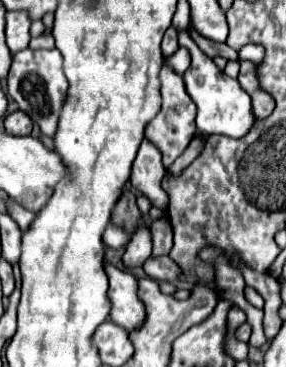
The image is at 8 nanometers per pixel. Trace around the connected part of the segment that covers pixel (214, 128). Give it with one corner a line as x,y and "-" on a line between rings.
179,31
179,45
187,47
191,51
191,67
183,73
183,81
187,87
189,97
197,105
197,129
203,135
227,135
227,137
245,137
249,129
255,123
253,117
253,107
251,107
251,97
241,89
237,79
227,77
197,45
195,41
187,35
187,31

